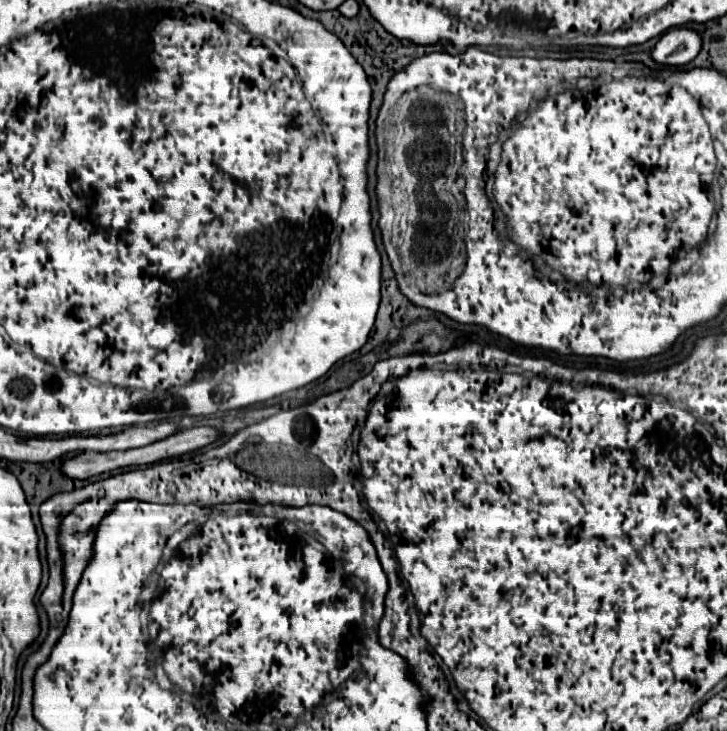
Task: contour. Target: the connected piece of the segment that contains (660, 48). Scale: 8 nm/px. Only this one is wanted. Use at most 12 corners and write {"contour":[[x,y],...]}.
{"contour":[[688,28],[668,30],[652,48],[662,66],[692,62],[702,46]]}

